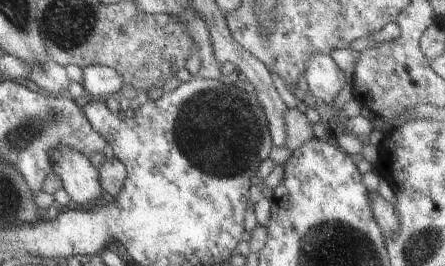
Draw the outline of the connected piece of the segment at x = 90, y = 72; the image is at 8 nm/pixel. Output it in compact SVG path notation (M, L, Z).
M88 65L81 71L81 86L86 92L87 98L118 97L123 82L116 70L102 65Z

